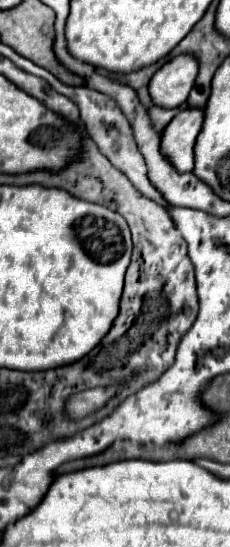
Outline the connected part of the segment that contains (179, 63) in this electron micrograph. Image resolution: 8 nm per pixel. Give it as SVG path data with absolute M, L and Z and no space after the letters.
M176 56L166 62L150 80L148 92L156 106L178 108L188 100L198 74L198 64L192 56Z

